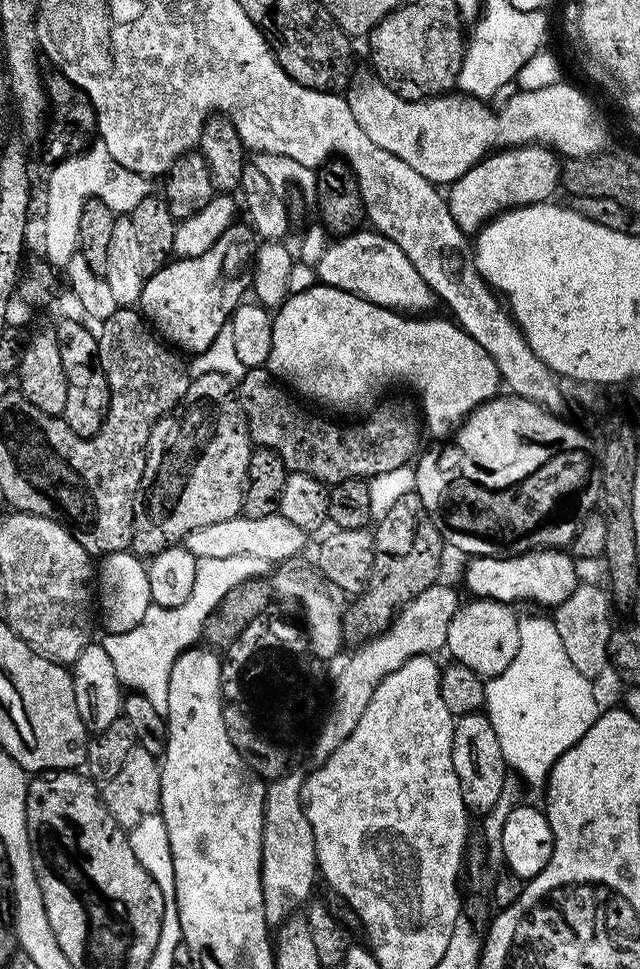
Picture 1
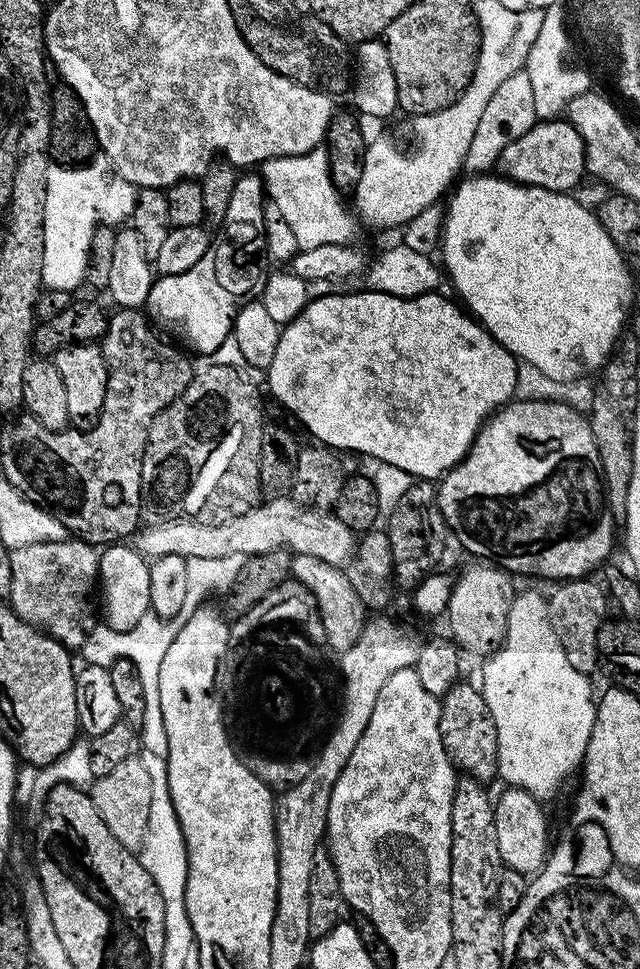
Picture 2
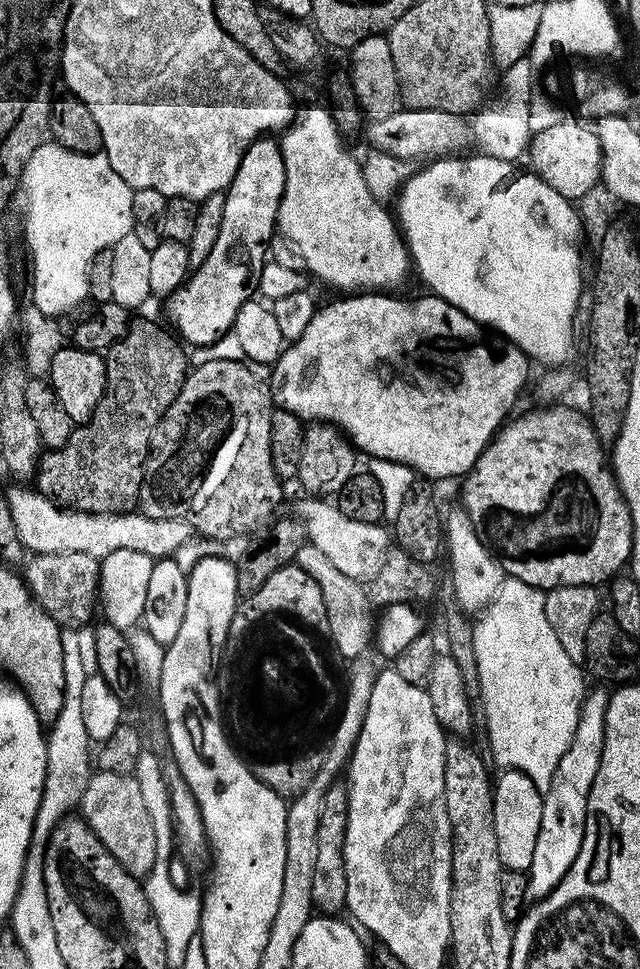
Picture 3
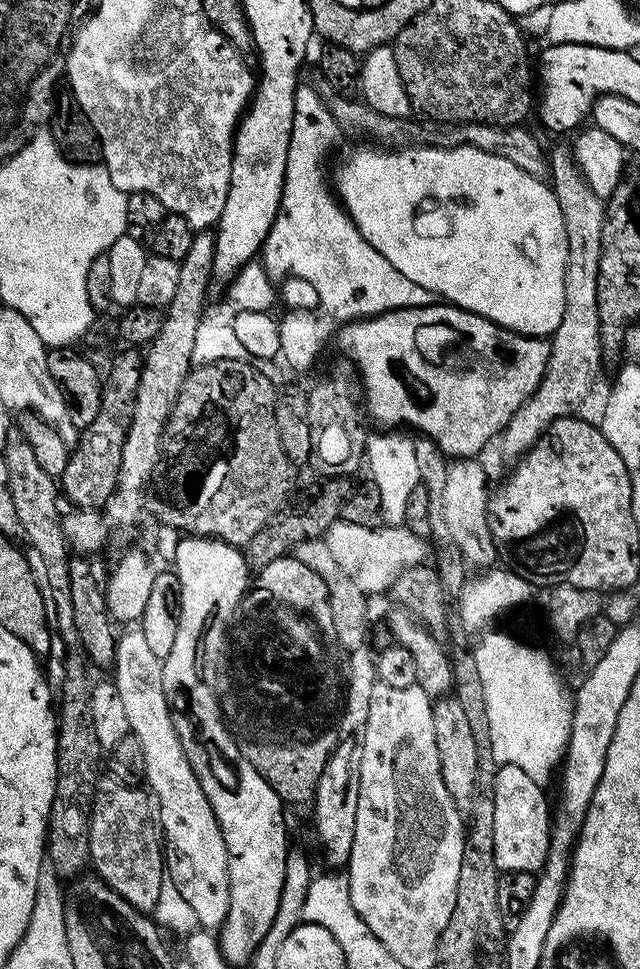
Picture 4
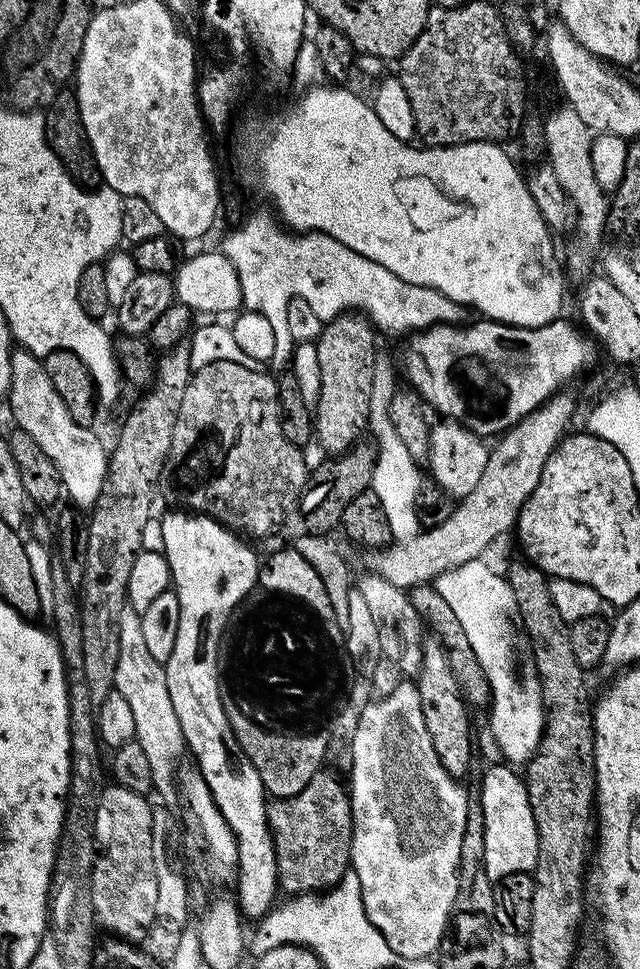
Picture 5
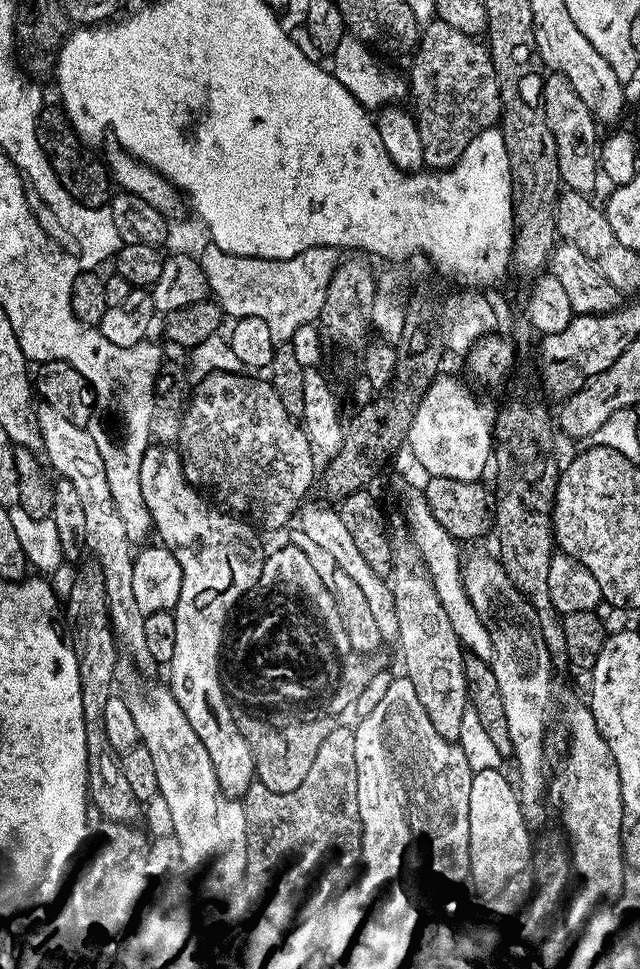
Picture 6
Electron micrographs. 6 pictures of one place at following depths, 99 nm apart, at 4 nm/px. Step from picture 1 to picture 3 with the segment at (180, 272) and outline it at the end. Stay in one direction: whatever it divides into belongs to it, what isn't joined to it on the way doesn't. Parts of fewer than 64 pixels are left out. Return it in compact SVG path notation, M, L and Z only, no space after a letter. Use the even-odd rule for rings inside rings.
M261 138L251 144L242 154L242 162L224 192L224 209L222 210L222 230L218 230L218 238L206 254L206 262L202 266L191 269L190 275L180 287L167 297L168 316L172 319L171 327L178 333L179 339L185 345L193 344L196 348L204 348L215 340L220 340L231 333L234 322L238 318L238 310L246 301L253 299L257 291L257 280L260 276L266 257L269 255L269 244L277 231L278 210L284 197L286 186L286 166L282 162L280 145L275 139Z

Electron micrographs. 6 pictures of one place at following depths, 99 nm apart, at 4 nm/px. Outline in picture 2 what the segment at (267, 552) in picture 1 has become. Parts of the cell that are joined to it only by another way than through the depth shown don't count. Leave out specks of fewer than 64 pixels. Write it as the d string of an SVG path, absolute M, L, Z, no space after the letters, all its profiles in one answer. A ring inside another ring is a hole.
M291 498L265 499L246 514L221 524L205 524L195 518L160 520L153 528L141 527L134 536L134 547L145 558L178 554L185 560L216 559L225 558L228 554L250 557L263 552L287 550L292 554L310 554L310 558L322 558L322 562L337 566L347 565L351 561L357 543L357 537L342 526L336 515L305 508Z

